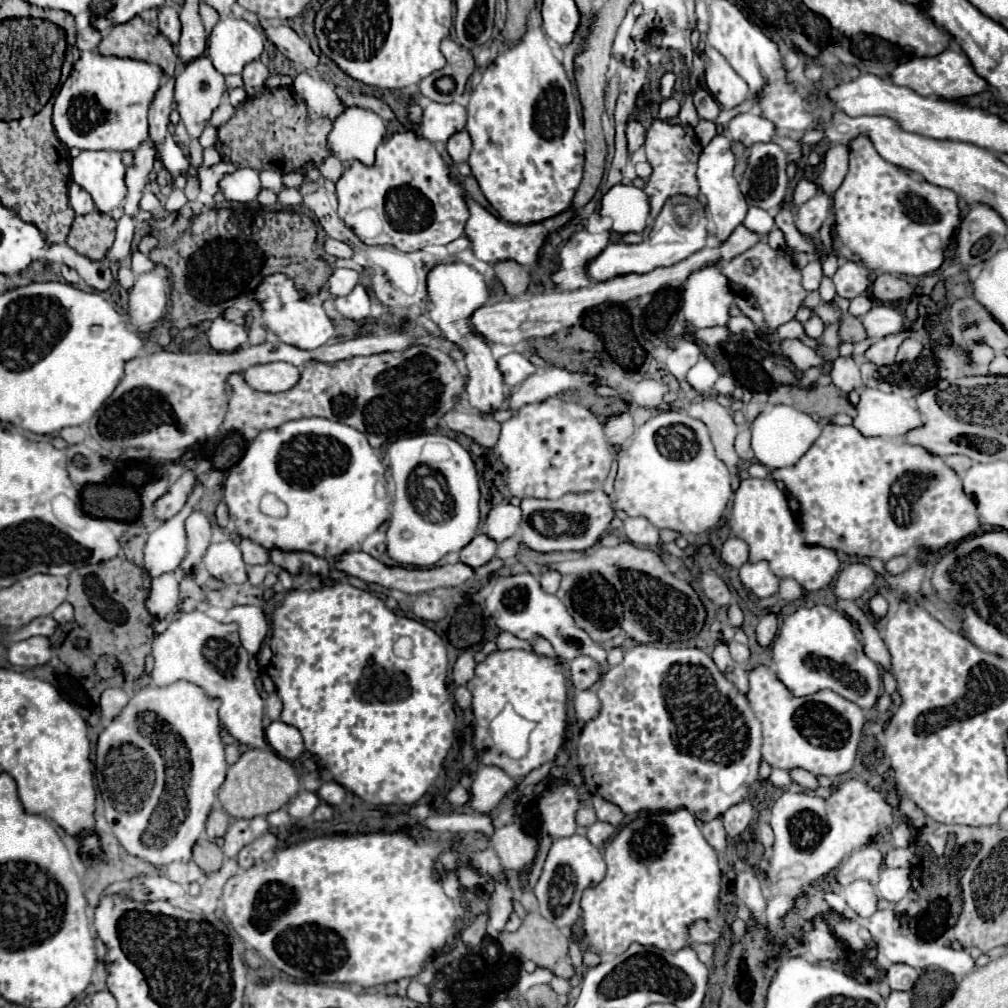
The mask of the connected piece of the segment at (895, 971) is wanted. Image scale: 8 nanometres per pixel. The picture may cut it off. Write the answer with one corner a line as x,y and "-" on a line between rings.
893,964
887,970
887,982
891,990
913,990
917,978
919,978
919,972
907,964

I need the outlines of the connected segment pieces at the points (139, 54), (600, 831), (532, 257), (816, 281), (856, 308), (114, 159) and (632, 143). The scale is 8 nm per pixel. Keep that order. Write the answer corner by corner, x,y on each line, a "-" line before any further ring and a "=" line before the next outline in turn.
135,16
125,24
117,24
107,36
103,36
99,52
103,56
135,58
157,64
167,76
173,76
177,68
173,44
141,16
=
597,820
593,826
587,828
587,834
585,834
585,836
589,838
591,844
595,844
595,846
603,846
613,834
615,834
615,826
=
467,196
467,204
469,204
471,216
465,224
465,234
469,236
471,248
479,260
489,262
489,264
497,264
503,260
515,260
517,264
521,264
525,268
531,268
537,264
539,250
543,248
543,244
549,236
549,230
542,223
527,224
527,226
509,224
509,222
503,222
501,218
493,216
491,212
487,212
483,206
473,202
469,196
=
813,258
803,270
803,288
805,290
817,290
819,284
821,284
821,278
823,278
823,272
821,272
821,264
817,258
=
861,294
861,296
857,296
857,298
851,300
849,312
851,312
853,316
865,316
871,308
873,308
873,300
871,300
871,296
869,296
869,294
=
85,150
71,162
71,180
93,196
97,210
103,214
109,214
125,200
123,176
125,164
119,152
=
633,112
629,118
629,126
627,126
627,140
629,140
629,152
635,152
643,142
645,142
645,124
637,120
637,114

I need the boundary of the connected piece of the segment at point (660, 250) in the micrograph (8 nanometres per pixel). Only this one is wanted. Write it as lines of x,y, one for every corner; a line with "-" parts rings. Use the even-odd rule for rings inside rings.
671,196
661,214
655,218
655,224
651,228
651,234
649,238
645,238
643,242
639,244
623,244
623,242
617,242
617,244
609,244
591,264
589,264
589,276
595,280
595,282
603,282
603,280
609,280
613,276
619,276
619,274
629,274
629,272
637,272
637,274
643,274
643,272
649,272
653,268
659,268
659,266
673,266
681,260
685,260
687,256
699,252
707,238
709,238
709,226
707,226
707,210
705,210
705,202
701,198
687,198
687,196
-
679,202
687,202
695,214
693,214
693,220
691,224
687,224
685,228
681,228
673,216
673,206
679,204

